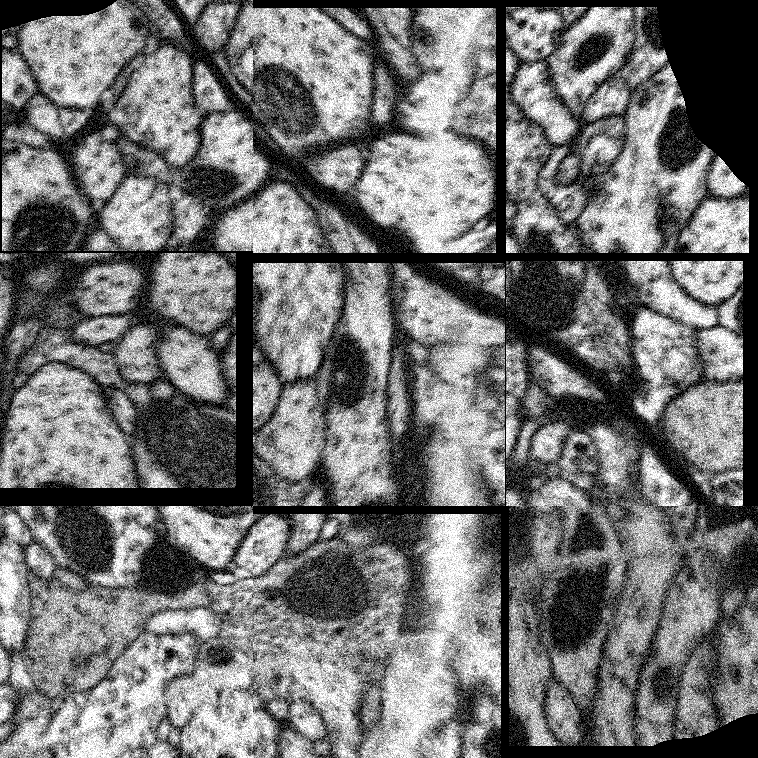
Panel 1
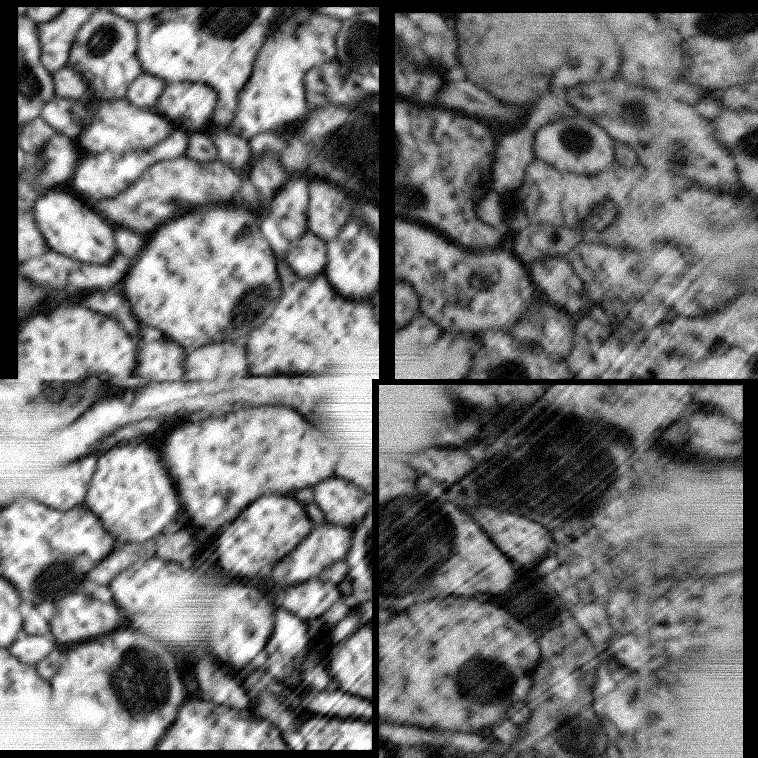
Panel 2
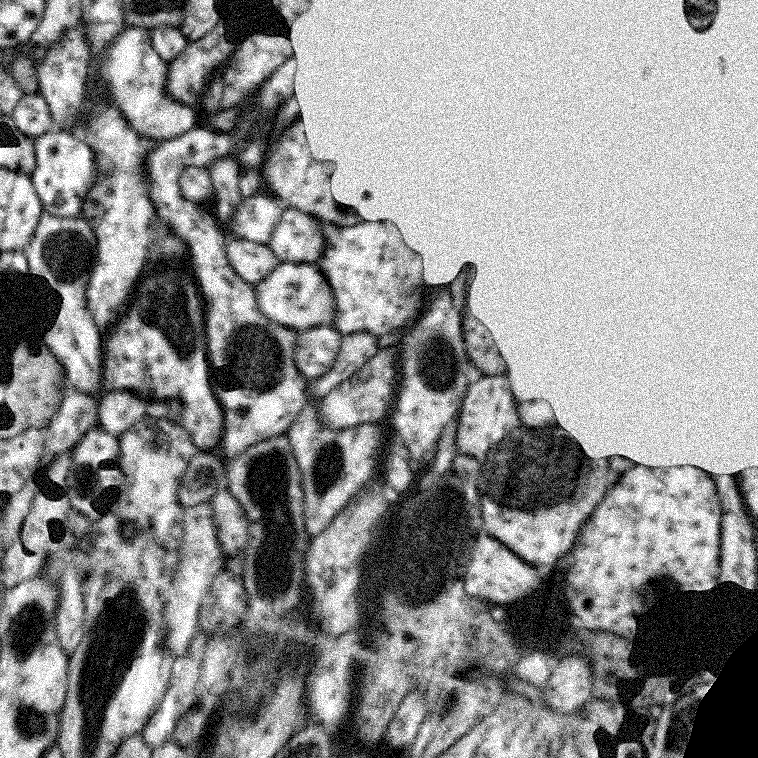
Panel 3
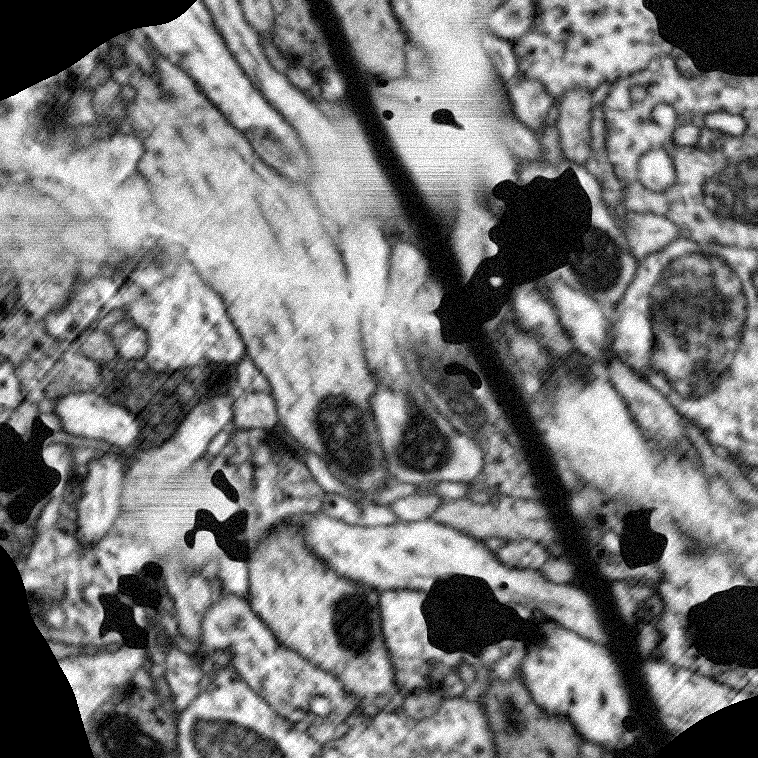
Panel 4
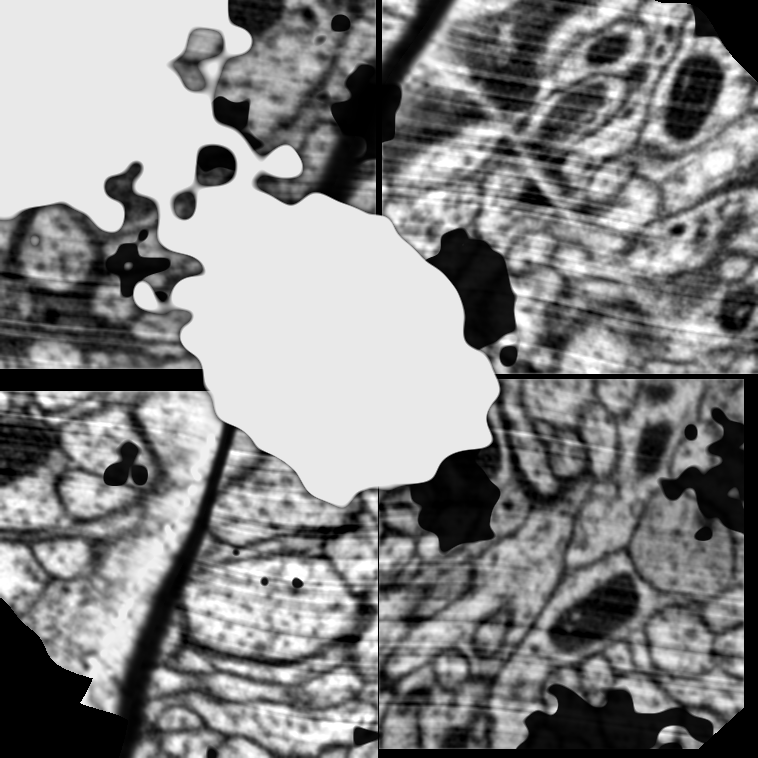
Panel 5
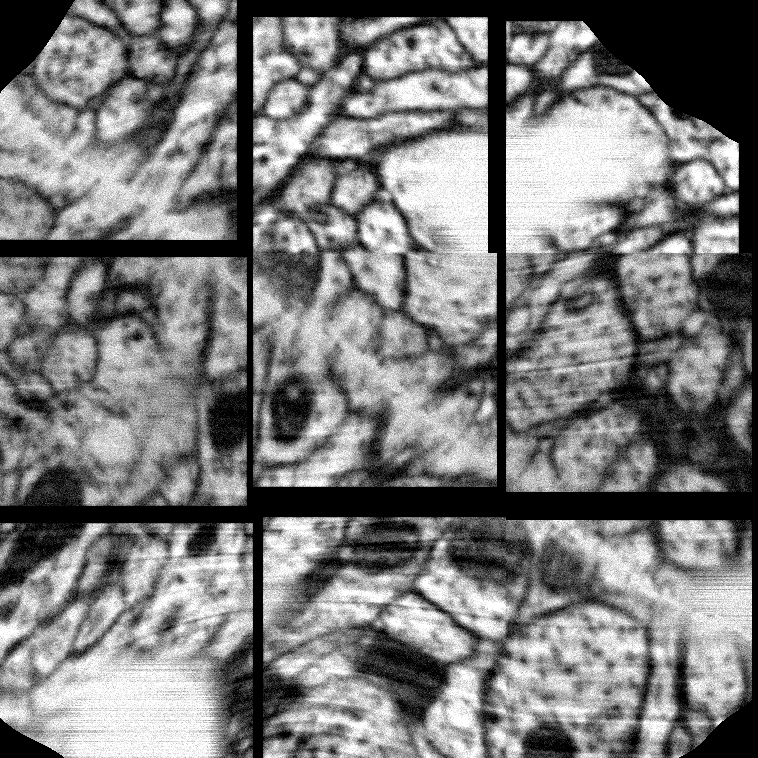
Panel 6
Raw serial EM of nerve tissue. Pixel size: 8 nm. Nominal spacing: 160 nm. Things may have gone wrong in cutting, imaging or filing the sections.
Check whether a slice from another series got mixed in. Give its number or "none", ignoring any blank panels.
4

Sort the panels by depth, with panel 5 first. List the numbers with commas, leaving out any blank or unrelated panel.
5, 6, 3, 2, 1

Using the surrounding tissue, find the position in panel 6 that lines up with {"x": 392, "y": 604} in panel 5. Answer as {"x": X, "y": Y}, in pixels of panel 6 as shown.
{"x": 347, "y": 154}

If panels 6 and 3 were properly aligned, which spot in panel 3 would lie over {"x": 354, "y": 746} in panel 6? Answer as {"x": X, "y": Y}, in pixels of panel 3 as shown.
{"x": 513, "y": 742}

